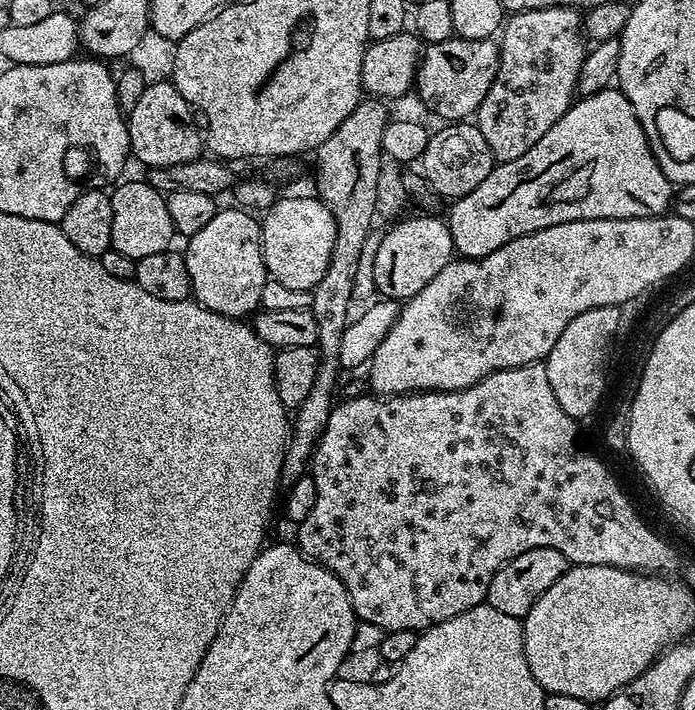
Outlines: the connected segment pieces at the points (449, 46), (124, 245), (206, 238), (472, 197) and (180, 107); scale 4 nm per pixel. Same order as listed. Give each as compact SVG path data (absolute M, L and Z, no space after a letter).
M461 40L429 44L423 49L420 67L416 69L415 91L441 116L444 122L464 122L475 117L482 98L498 74L500 45L491 40Z
M143 179L126 180L117 183L110 192L114 210L111 248L135 261L146 258L146 254L169 251L173 247L174 229L170 222L170 210L165 193L154 190Z
M221 207L198 234L187 237L188 249L183 249L182 255L197 304L223 316L248 318L260 308L262 286L270 279L260 245L262 224L251 211L231 207Z
M619 87L603 88L589 96L580 96L542 134L536 145L530 146L522 158L514 162L496 164L491 174L470 194L451 201L446 223L452 235L453 249L461 257L477 260L486 254L494 254L498 246L506 246L519 236L542 230L546 226L558 226L575 220L621 220L622 218L646 218L662 216L669 211L674 200L674 185L658 166L643 126L634 114L634 106L622 94Z
M159 80L143 90L134 110L130 110L126 119L132 147L131 155L138 163L144 164L145 169L178 166L201 159L201 125L194 115L192 105L186 102L186 98L182 98L182 94L178 94L175 84L168 80Z

